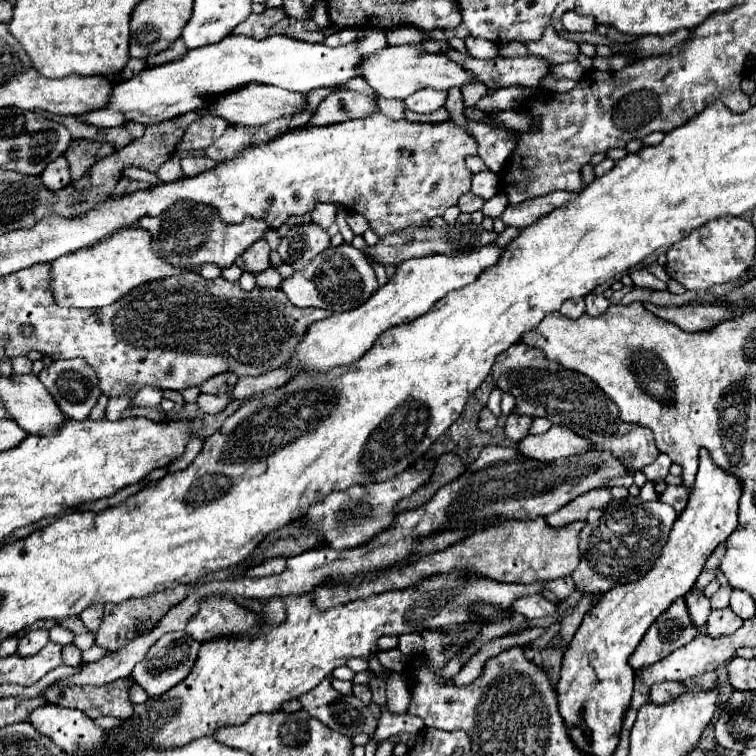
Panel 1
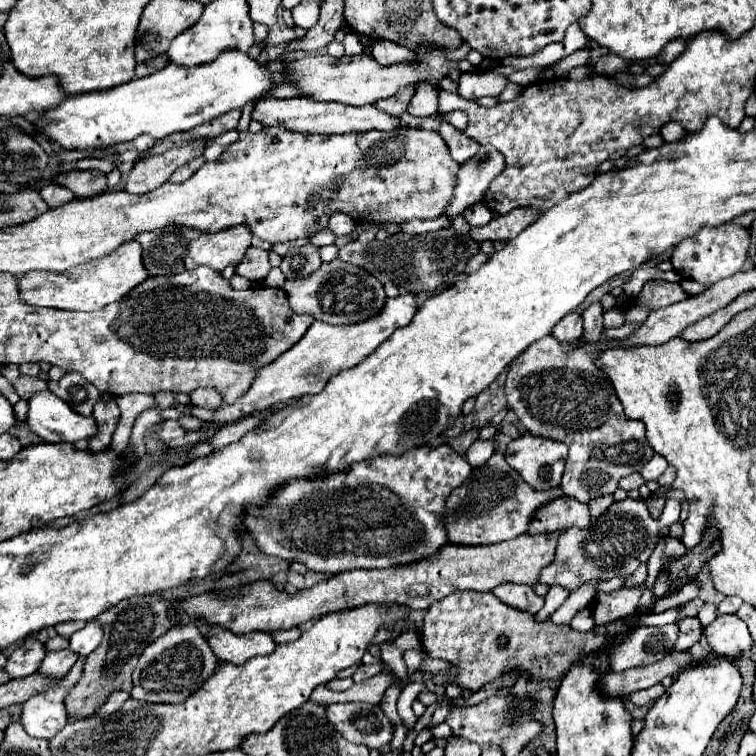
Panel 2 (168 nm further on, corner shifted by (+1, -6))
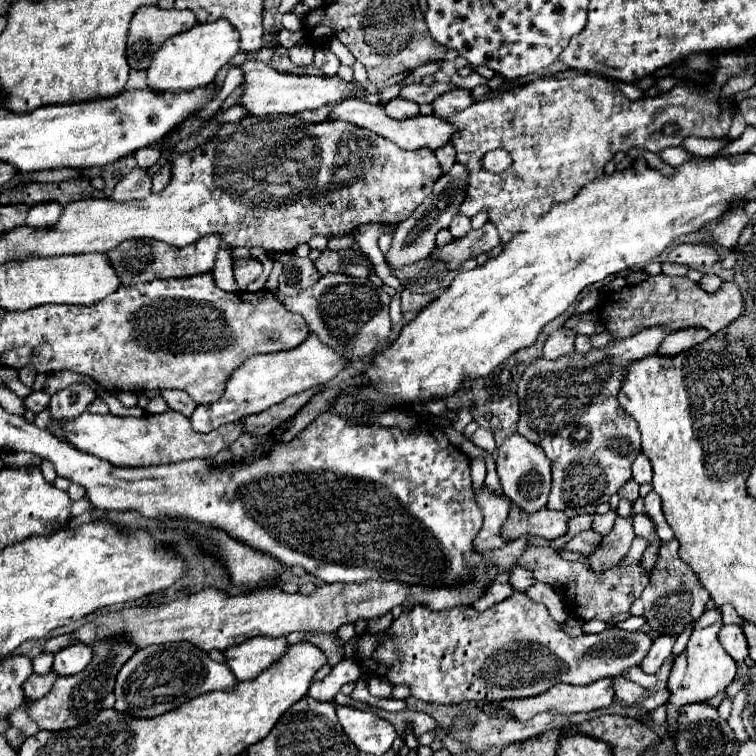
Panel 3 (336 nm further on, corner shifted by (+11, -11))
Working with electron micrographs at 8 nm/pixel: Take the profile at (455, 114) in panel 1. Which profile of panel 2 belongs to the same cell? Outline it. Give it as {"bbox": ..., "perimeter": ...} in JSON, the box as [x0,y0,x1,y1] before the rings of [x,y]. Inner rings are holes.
{"bbox":[439,123,481,165],"perimeter":[[[443,123],[443,125],[439,127],[439,133],[441,133],[443,139],[447,141],[449,151],[451,151],[451,157],[453,157],[459,165],[463,165],[467,159],[471,159],[471,157],[479,151],[479,147],[481,147],[479,143],[467,139],[467,137],[463,135],[463,131],[455,129],[451,123]]]}

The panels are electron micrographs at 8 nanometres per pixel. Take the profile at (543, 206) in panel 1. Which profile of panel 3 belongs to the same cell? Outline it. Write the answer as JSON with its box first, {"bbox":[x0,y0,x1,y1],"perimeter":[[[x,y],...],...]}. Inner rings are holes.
{"bbox":[433,222,501,270],"perimeter":[[[487,222],[481,230],[471,230],[465,238],[461,240],[451,240],[443,248],[433,248],[433,258],[443,262],[449,270],[457,270],[465,260],[477,258],[483,252],[489,252],[491,248],[499,246],[501,238],[497,234],[497,228]]]}

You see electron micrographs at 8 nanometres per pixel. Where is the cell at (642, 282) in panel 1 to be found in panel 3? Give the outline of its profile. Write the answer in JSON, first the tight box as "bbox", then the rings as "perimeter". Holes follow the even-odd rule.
{"bbox":[599,274,743,340],"perimeter":[[[657,274],[641,284],[625,286],[619,292],[603,294],[603,300],[599,304],[599,314],[601,318],[607,318],[605,330],[613,336],[613,340],[629,338],[641,332],[643,328],[651,328],[651,326],[661,326],[665,328],[667,334],[691,326],[705,328],[711,334],[717,334],[743,314],[743,298],[735,282],[723,282],[721,290],[709,294],[689,278]]]}

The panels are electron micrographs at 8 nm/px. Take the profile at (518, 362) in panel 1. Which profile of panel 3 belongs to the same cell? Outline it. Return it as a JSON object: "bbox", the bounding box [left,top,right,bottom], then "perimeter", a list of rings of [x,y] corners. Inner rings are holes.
{"bbox":[517,328,663,518],"perimeter":[[[645,328],[639,334],[611,342],[605,348],[593,348],[585,356],[573,352],[559,360],[539,358],[523,372],[517,390],[521,404],[519,434],[525,436],[529,442],[541,446],[547,458],[551,460],[553,484],[547,502],[549,510],[561,510],[569,518],[579,514],[595,514],[595,506],[609,502],[609,498],[631,480],[631,464],[641,452],[641,438],[637,422],[619,408],[617,392],[629,364],[657,354],[657,348],[663,342],[663,338],[663,328]]]}

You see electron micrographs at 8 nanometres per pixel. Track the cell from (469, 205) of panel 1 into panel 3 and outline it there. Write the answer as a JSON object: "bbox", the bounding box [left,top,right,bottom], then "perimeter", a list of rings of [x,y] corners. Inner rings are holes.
{"bbox":[449,214,471,238],"perimeter":[[[457,214],[457,216],[453,218],[451,226],[449,226],[449,232],[451,232],[453,238],[463,238],[469,230],[471,230],[471,222],[469,222],[469,218],[463,216],[463,214]]]}

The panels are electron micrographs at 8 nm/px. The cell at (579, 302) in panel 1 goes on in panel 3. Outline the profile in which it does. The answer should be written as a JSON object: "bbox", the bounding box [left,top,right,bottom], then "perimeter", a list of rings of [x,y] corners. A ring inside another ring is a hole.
{"bbox":[543,330,576,360],"perimeter":[[[557,330],[549,336],[543,348],[543,355],[549,360],[557,360],[561,356],[570,354],[575,350],[576,335],[571,330]]]}

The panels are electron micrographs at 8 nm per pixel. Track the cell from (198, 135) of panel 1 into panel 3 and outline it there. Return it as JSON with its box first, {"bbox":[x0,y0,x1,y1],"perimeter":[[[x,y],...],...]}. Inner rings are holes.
{"bbox":[111,168,151,202],"perimeter":[[[135,168],[119,180],[119,184],[111,194],[111,200],[129,202],[129,200],[147,198],[149,194],[151,194],[151,176],[143,168]]]}

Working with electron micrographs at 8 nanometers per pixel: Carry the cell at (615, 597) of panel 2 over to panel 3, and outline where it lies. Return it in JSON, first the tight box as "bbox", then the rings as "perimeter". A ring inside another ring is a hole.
{"bbox":[519,546,651,622],"perimeter":[[[549,546],[527,548],[519,560],[519,566],[531,570],[537,582],[563,588],[565,602],[567,602],[571,614],[581,616],[585,622],[595,620],[595,618],[609,622],[611,616],[615,616],[619,612],[629,612],[629,606],[633,604],[633,600],[637,596],[641,596],[641,592],[645,590],[649,576],[651,576],[651,570],[645,570],[641,566],[641,562],[631,564],[631,566],[623,566],[623,568],[615,566],[615,568],[605,570],[605,572],[593,572],[589,562],[567,562],[559,556],[557,550],[553,550]]]}

